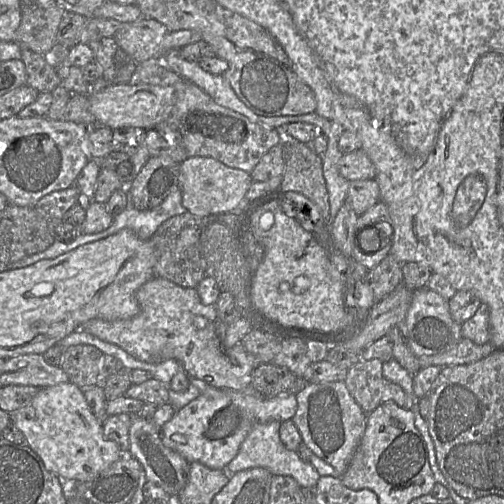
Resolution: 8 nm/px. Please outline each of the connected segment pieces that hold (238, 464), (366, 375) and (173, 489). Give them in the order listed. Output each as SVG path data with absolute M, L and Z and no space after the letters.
M273 420L267 423L257 423L254 425L248 436L242 442L237 455L226 466L229 474L250 468L264 468L272 475L290 476L304 490L314 490L318 479L321 477L310 462L304 462L298 452L288 450L281 442L279 428L281 422Z
M371 359L348 369L344 382L352 397L366 414L388 401L412 410L419 398L408 396L399 385L385 379L382 366L381 360Z
M131 415L129 428L129 452L141 464L145 471L147 481L151 481L166 491L173 500L186 486L189 479L189 464L180 454L166 447L162 443L160 428L151 420Z

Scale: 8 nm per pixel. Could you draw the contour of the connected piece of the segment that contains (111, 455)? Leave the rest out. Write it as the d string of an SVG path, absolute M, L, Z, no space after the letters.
M67 382L45 387L24 407L11 412L11 421L25 436L25 443L38 454L46 469L69 481L87 481L120 458L118 445L109 440L91 412L84 391Z

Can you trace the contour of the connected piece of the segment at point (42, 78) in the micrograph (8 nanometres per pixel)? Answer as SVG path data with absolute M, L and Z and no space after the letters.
M22 49L21 60L26 73L26 84L41 92L52 92L60 85L60 78L54 65L45 55L29 49Z

